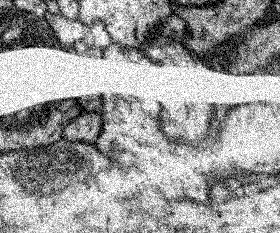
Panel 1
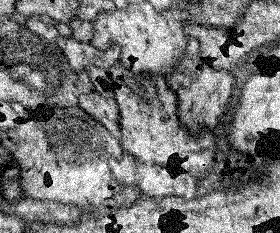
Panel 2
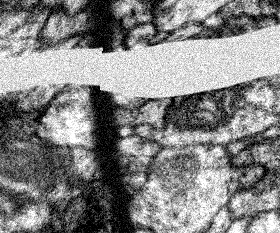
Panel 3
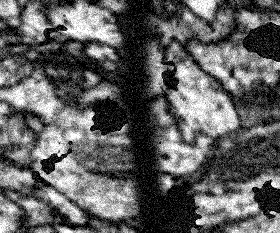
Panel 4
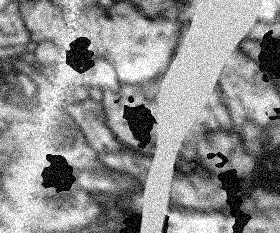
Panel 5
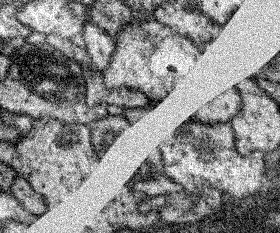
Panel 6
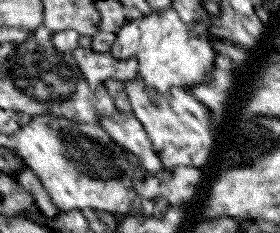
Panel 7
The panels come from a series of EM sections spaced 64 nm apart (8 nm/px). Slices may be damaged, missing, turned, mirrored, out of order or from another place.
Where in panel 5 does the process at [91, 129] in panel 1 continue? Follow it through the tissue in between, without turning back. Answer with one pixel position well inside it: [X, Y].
[88, 115]

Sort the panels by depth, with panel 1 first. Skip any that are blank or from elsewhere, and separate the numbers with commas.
1, 2, 7, 5, 4, 3, 6

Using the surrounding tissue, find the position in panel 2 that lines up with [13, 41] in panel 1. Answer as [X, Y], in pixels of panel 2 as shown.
[20, 60]

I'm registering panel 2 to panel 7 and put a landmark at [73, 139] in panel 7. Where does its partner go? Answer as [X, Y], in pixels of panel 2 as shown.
[62, 127]

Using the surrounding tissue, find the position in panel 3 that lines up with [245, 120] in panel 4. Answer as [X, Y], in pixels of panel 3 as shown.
[30, 132]

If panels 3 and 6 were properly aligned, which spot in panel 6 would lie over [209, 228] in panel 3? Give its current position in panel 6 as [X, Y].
[29, 190]

